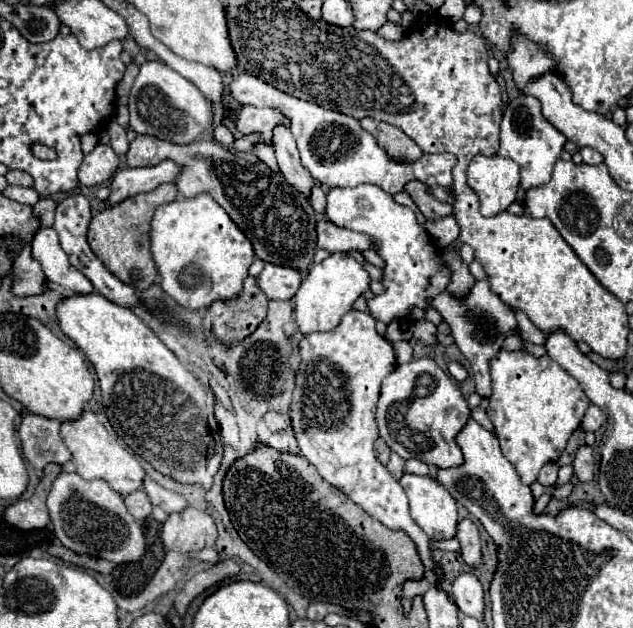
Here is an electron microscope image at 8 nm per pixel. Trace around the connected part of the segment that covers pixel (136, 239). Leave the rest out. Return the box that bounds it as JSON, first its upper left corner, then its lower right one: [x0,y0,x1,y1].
[89,184,177,290]

